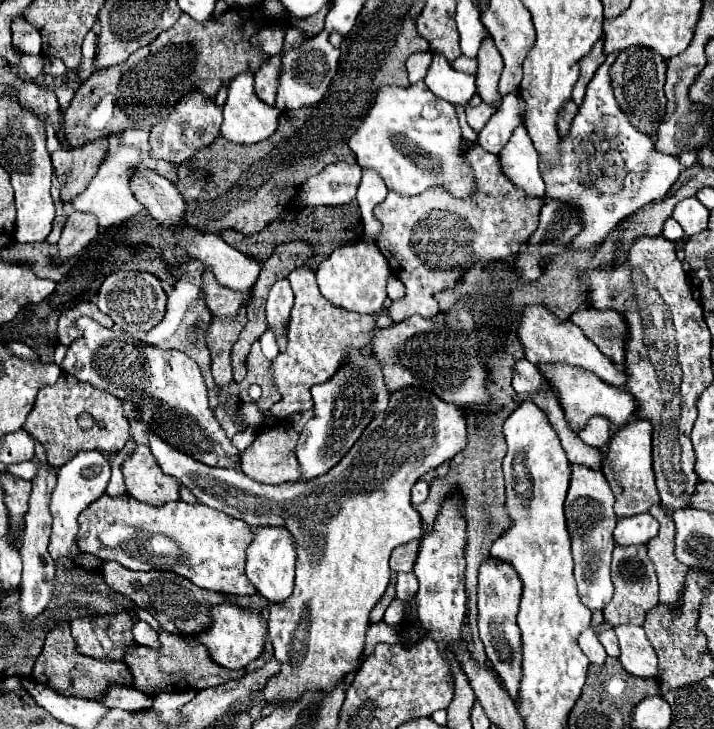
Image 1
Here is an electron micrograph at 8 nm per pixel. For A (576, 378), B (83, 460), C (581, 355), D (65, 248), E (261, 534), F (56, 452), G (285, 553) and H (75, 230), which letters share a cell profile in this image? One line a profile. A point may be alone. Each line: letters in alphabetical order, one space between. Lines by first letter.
A
B
C
D H
E G
F

